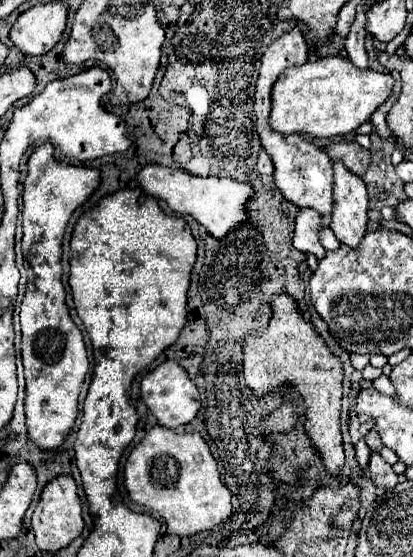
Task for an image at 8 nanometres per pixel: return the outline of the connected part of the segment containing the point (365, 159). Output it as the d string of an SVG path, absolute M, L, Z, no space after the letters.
M335 143L329 145L325 151L333 161L343 161L345 167L359 177L363 177L369 165L369 151L357 143Z

